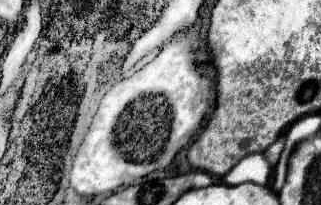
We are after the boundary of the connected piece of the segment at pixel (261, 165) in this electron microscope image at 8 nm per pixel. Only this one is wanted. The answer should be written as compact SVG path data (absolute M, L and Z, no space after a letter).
M251 153L247 157L243 157L225 177L223 183L225 185L241 185L241 183L257 183L267 187L269 179L271 179L271 163L267 161L265 153Z

